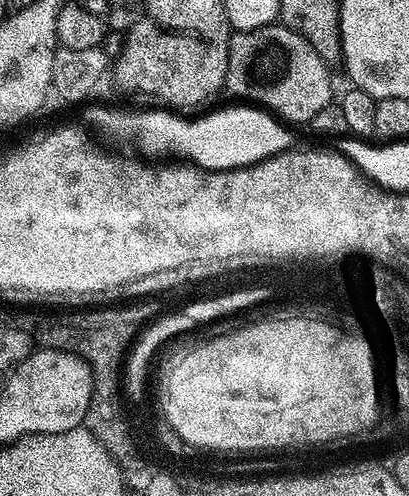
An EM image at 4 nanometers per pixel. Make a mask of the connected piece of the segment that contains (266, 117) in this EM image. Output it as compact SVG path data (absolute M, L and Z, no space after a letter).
M94 103L83 107L84 122L89 127L109 126L118 135L134 140L146 158L175 158L206 171L230 171L257 164L293 147L292 130L269 111L250 104L235 104L202 118L184 118L185 115L166 108L142 110L125 118L120 112Z

